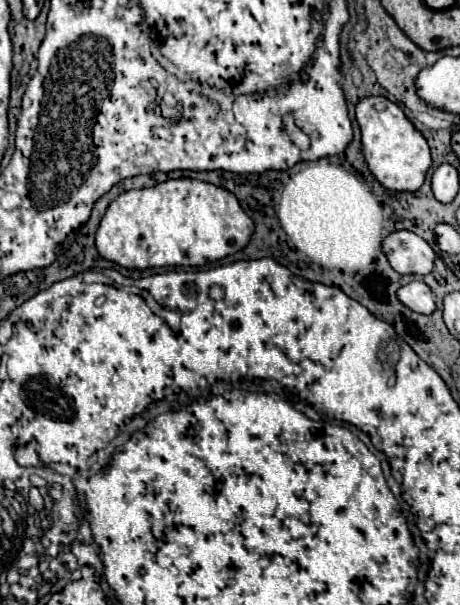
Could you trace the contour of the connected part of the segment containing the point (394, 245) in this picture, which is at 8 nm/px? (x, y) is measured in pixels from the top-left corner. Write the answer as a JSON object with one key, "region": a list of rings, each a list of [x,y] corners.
{"region":[[[410,230],[392,232],[382,248],[392,268],[400,274],[430,274],[434,268],[436,252],[424,238]]]}

